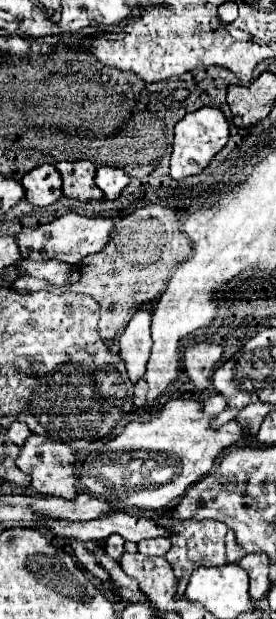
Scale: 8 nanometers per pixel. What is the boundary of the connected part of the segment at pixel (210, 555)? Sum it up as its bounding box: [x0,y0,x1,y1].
[158,511,228,599]

